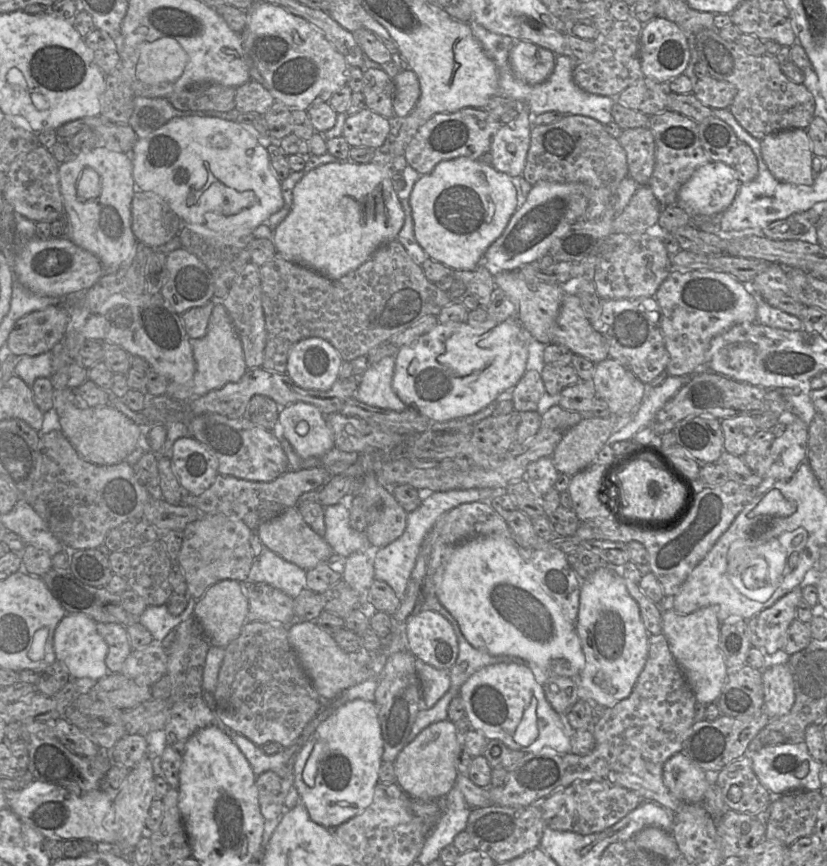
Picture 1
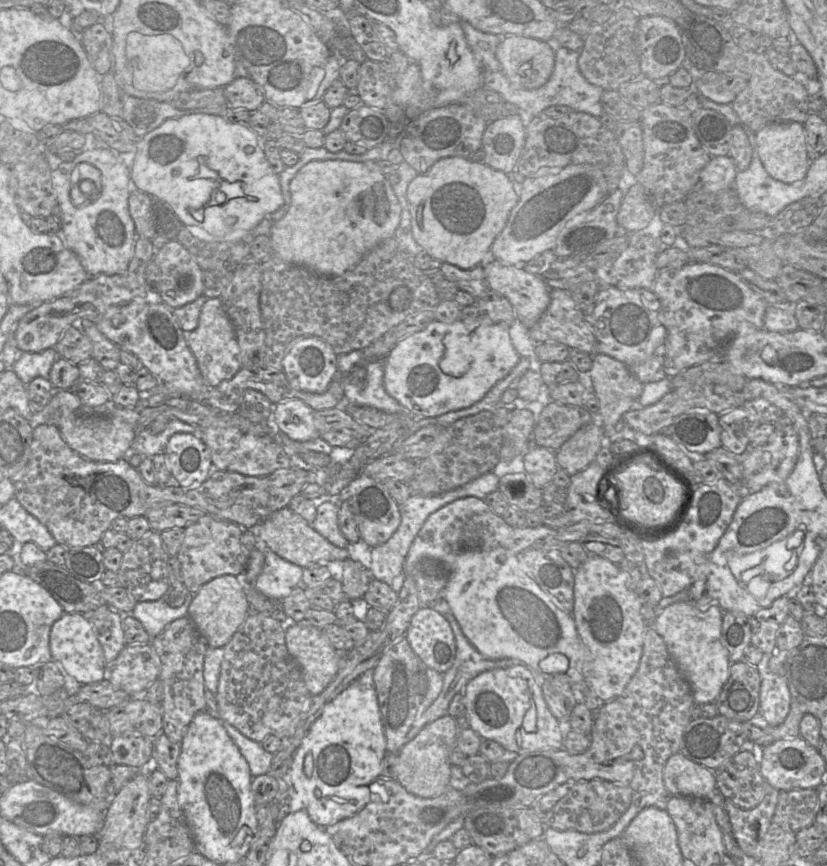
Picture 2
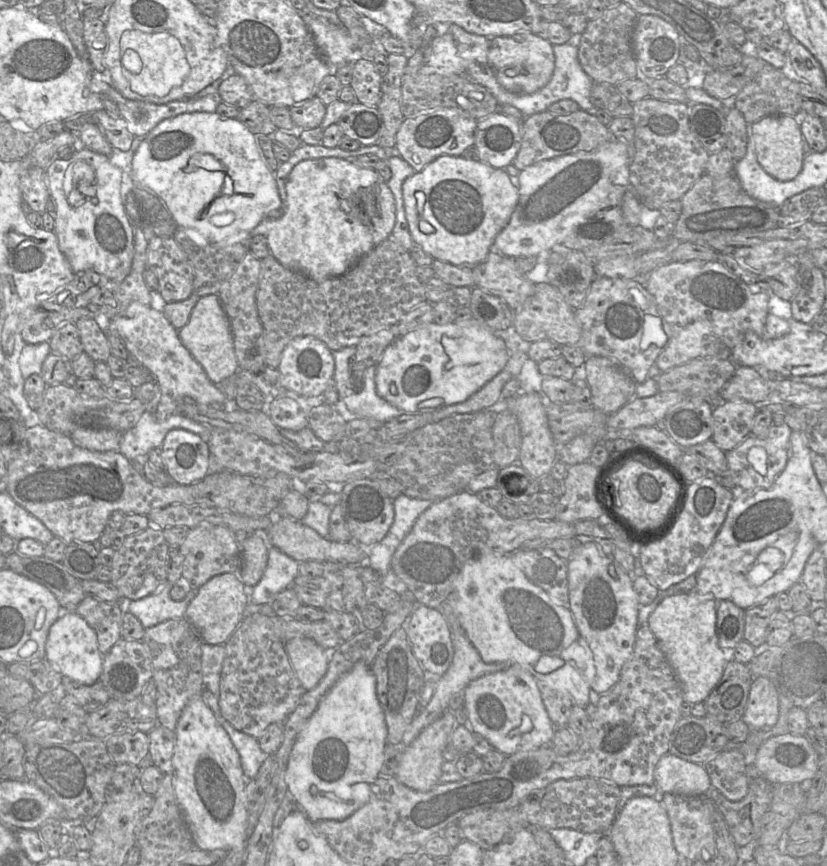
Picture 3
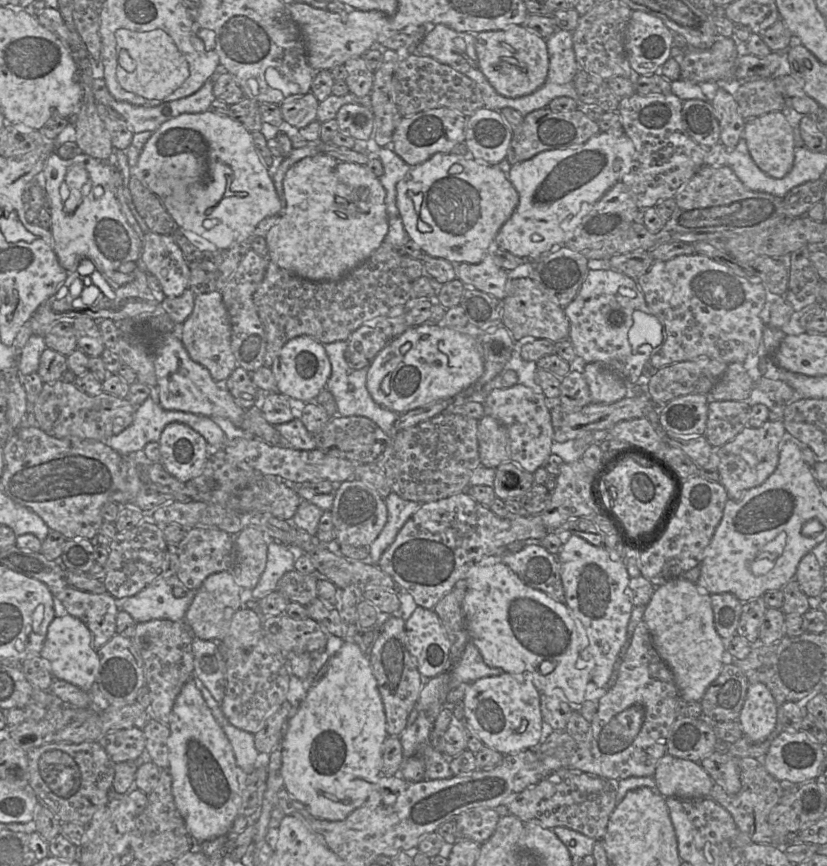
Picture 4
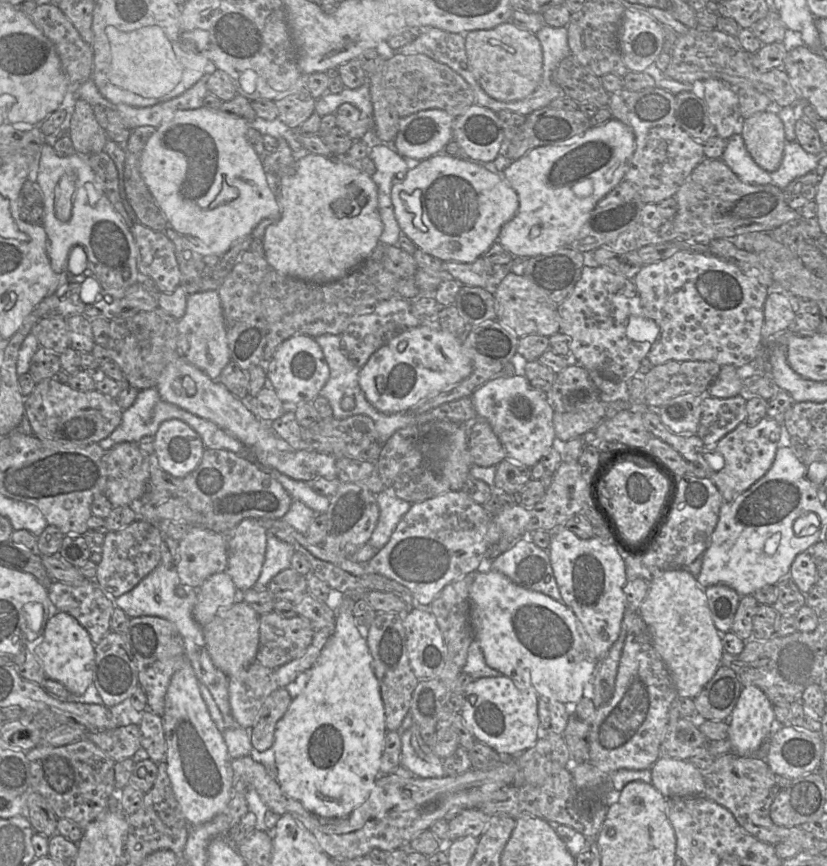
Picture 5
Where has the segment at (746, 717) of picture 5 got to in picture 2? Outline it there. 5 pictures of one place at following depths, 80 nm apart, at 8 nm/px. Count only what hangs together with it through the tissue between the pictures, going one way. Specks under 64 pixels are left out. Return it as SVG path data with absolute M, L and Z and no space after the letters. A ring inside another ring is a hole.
M768 672L760 685L759 715L771 726L781 724L790 710L791 696L785 678Z

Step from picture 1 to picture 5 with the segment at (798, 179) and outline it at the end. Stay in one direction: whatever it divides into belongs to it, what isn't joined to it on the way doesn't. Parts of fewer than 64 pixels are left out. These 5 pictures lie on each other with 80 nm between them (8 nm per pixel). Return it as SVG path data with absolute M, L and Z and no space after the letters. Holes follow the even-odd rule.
M775 107L744 119L742 137L747 151L762 169L773 172L779 168L787 140Z

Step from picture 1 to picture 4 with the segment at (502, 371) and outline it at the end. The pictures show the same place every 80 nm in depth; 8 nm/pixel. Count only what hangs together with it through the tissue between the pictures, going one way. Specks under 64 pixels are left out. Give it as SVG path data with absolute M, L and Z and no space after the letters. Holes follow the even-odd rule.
M445 325L413 326L391 340L374 358L367 372L367 389L379 405L398 414L450 398L475 383L484 372L484 362L475 335Z

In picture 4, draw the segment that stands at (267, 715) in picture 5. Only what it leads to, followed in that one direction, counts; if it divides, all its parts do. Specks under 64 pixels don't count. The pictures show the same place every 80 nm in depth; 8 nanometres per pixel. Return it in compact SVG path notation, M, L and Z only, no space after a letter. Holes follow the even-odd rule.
M289 701L282 705L265 721L264 726L254 734L255 747L259 753L271 754L275 747L282 742L291 710Z

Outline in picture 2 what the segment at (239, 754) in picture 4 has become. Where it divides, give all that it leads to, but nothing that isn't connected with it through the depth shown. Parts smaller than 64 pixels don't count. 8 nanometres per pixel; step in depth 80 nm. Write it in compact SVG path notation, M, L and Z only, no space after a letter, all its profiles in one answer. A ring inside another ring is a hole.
M220 720L223 728L239 748L240 753L246 759L253 777L268 773L273 754L265 751L259 742L249 739L241 734L234 726Z

